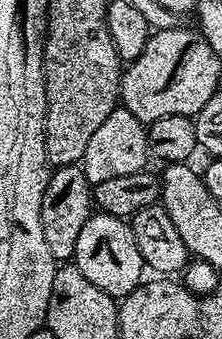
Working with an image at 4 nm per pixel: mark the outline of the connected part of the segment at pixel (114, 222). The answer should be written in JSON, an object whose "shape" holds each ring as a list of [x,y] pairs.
{"shape":[[[100,212],[90,214],[87,224],[83,224],[83,229],[79,231],[79,240],[75,240],[75,252],[71,262],[72,265],[79,268],[79,272],[83,272],[83,276],[87,276],[87,280],[91,280],[91,284],[95,284],[95,288],[109,294],[115,300],[125,298],[135,287],[141,285],[143,281],[141,273],[146,273],[147,270],[143,256],[140,255],[139,246],[136,244],[135,232],[132,230],[130,223],[124,218],[116,218]]]}

